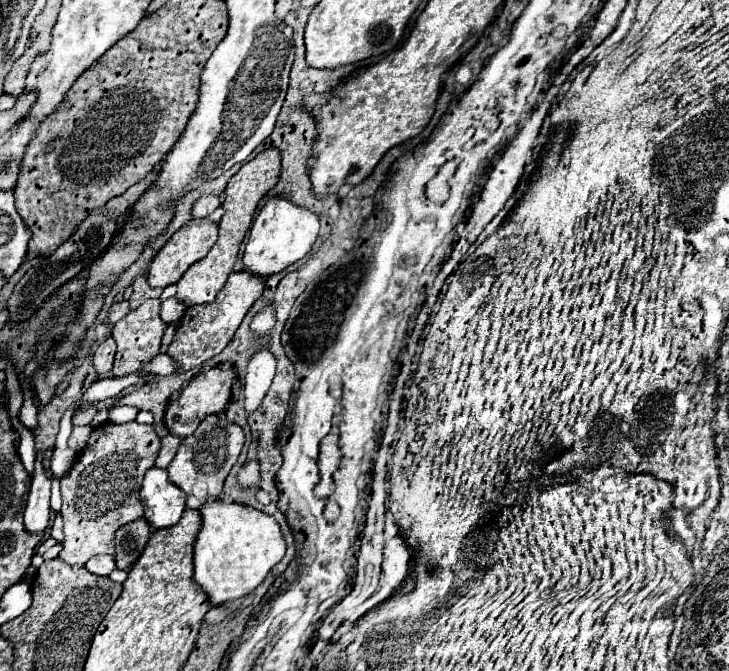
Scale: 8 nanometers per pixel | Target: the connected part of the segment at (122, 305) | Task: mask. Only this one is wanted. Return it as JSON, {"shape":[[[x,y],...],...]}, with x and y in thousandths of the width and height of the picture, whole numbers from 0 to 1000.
{"shape":[[[169,446],[169,449],[158,452],[158,455],[150,461],[150,478],[152,478],[152,481],[160,481],[160,478],[169,475],[177,463],[180,463],[180,461],[177,461],[177,452]]]}

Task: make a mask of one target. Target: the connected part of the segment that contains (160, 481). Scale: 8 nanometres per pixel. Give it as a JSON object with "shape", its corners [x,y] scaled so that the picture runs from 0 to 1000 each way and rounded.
{"shape":[[[207,696],[207,699],[199,705],[196,726],[193,726],[193,750],[196,750],[196,756],[199,756],[199,773],[202,773],[213,788],[240,782],[240,779],[248,773],[248,765],[251,765],[251,759],[254,759],[254,741],[257,741],[257,738],[229,714],[229,699]]]}

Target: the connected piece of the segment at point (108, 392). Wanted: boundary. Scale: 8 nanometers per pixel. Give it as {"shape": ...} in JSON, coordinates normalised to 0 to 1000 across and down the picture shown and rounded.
{"shape":[[[177,559],[171,565],[158,565],[158,562],[147,562],[147,565],[133,565],[125,571],[125,577],[114,586],[114,601],[125,604],[130,598],[141,598],[150,592],[158,592],[160,586],[166,586],[171,577],[182,574],[188,568],[185,559]]]}

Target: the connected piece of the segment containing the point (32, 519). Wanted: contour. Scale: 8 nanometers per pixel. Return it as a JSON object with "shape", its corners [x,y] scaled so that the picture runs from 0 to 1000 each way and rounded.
{"shape":[[[56,684],[48,687],[48,708],[34,756],[34,788],[37,794],[59,794],[67,782],[67,735],[70,735],[70,714],[62,711]]]}

